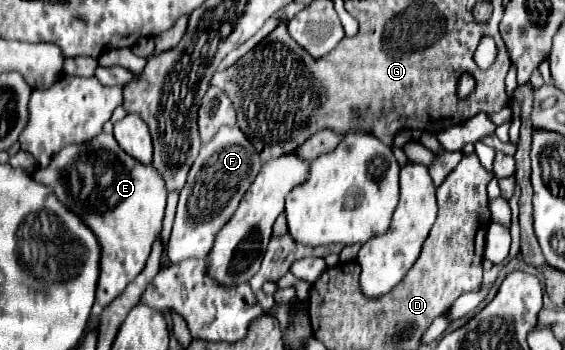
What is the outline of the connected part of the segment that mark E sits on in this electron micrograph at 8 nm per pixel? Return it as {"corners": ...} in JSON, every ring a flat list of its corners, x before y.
{"corners":[[100,133,82,145,64,147,46,169,34,173,34,179,52,187,56,197,88,223,102,245,100,281,92,307,92,319,96,319,142,273,148,261,150,249,162,231,166,209,164,179,152,165,132,159,108,133]]}

